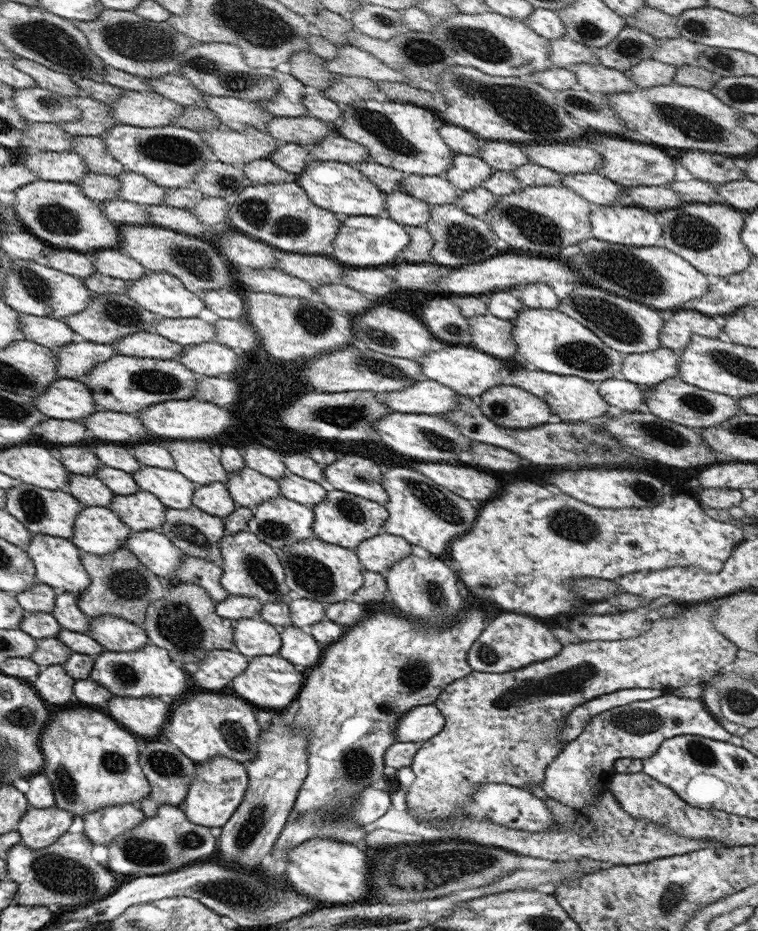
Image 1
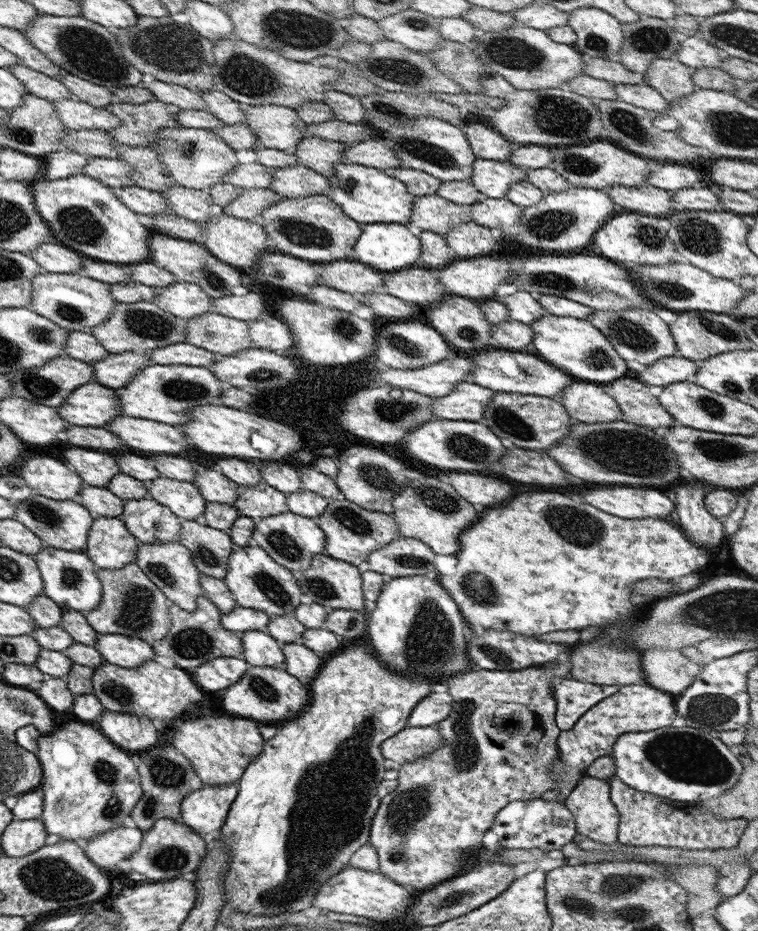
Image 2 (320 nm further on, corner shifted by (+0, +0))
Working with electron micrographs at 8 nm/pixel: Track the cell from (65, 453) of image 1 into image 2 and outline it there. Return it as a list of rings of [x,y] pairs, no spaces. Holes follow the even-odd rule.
[[[71,448],[65,452],[63,458],[84,485],[104,487],[111,477],[119,473],[114,459],[95,449]]]

